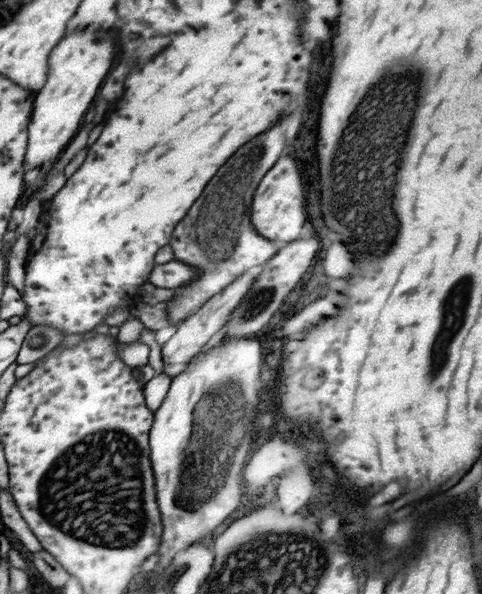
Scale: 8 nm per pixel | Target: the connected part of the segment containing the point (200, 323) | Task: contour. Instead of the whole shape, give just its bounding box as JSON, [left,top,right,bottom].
[159,270,259,378]

